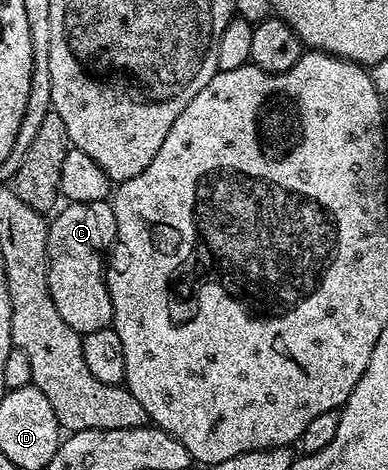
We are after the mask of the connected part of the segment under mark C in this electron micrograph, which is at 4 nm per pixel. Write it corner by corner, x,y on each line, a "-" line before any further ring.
110,200
64,204
47,227
47,282
53,307
73,331
86,335
108,328
113,321
113,303
107,290
105,254
115,243
117,219

